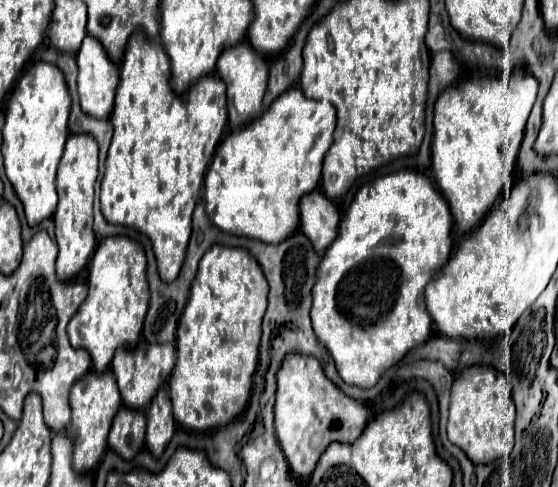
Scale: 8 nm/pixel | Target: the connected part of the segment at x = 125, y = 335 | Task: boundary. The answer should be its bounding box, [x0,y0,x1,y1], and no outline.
[68,237,148,373]

